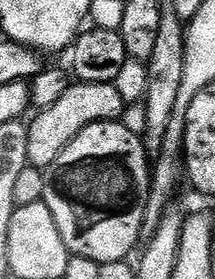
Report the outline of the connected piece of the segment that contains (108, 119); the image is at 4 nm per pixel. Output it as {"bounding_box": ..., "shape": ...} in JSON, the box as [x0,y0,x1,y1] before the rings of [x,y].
{"bounding_box":[27,82,124,169],"shape":[[[72,82],[71,87],[65,89],[65,93],[55,104],[49,105],[49,109],[38,112],[34,116],[36,119],[27,123],[28,164],[45,169],[53,165],[57,157],[61,157],[61,149],[65,149],[65,145],[69,145],[69,141],[73,141],[73,137],[77,137],[81,129],[94,123],[114,123],[122,120],[124,118],[123,95],[117,88],[115,83]]]}

